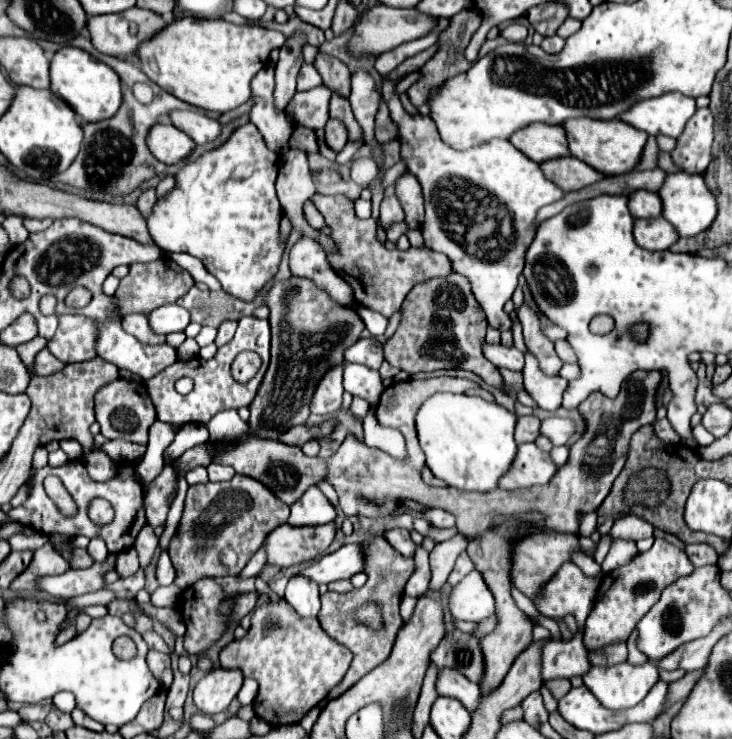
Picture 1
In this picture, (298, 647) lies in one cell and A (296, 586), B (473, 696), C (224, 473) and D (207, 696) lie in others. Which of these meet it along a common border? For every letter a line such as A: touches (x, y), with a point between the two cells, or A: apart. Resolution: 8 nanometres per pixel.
A: touches (296, 611)
B: apart
C: apart
D: touches (235, 668)

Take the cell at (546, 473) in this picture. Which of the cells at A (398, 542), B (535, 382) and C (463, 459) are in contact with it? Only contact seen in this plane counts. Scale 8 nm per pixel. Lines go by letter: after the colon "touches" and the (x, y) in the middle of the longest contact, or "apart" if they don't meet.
A: apart
B: apart
C: touches (509, 466)

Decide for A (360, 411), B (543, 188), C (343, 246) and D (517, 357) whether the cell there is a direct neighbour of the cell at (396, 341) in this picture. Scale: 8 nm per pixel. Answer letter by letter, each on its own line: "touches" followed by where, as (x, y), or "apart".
A: apart
B: touches (474, 295)
C: touches (420, 283)
D: touches (487, 358)

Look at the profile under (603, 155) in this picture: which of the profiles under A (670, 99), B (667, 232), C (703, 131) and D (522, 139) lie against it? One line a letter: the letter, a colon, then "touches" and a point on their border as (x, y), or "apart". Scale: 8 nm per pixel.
A: touches (633, 126)
B: apart
C: apart
D: touches (566, 139)

